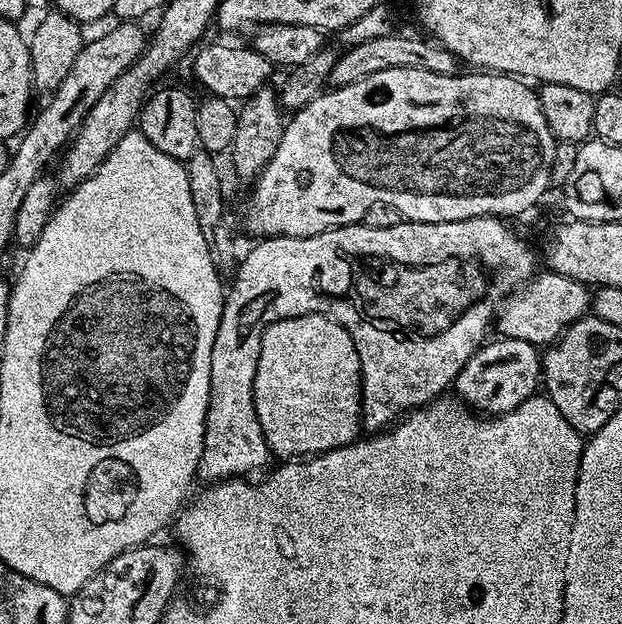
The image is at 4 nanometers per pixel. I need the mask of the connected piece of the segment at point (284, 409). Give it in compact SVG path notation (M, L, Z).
M300 313L294 318L271 323L263 331L262 347L255 366L254 406L263 438L275 457L282 456L280 458L284 460L306 458L353 443L362 432L362 400L361 359L357 346L336 320L316 313Z

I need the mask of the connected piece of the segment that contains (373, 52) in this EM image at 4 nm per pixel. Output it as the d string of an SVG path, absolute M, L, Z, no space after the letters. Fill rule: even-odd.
M391 34L386 37L372 38L353 48L343 49L340 57L334 63L327 83L332 88L341 88L350 86L354 82L362 82L362 78L370 78L370 74L378 74L378 70L394 70L395 68L417 68L418 70L430 70L434 74L457 75L456 55L450 50L446 50L446 46L442 46L424 34L419 34L420 36L398 35Z

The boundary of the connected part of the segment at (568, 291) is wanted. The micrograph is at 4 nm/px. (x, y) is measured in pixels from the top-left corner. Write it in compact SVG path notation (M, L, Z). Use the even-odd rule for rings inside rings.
M544 270L503 301L494 326L501 337L518 338L544 348L555 343L574 321L587 315L591 297L587 285L554 271Z

